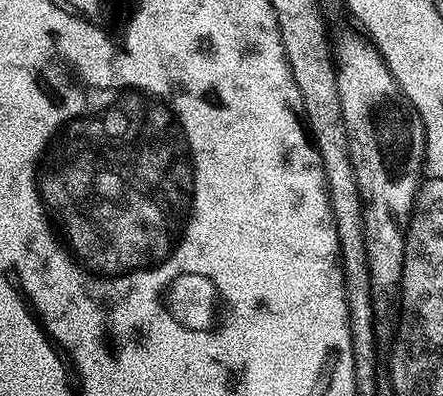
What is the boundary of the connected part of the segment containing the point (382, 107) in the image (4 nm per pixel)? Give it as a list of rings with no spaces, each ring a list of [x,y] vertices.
[[[360,30],[336,32],[331,43],[337,69],[339,105],[347,125],[355,185],[361,194],[367,269],[371,277],[373,309],[378,316],[398,310],[403,277],[405,228],[417,189],[423,182],[425,130],[419,113],[395,81],[377,46]]]

